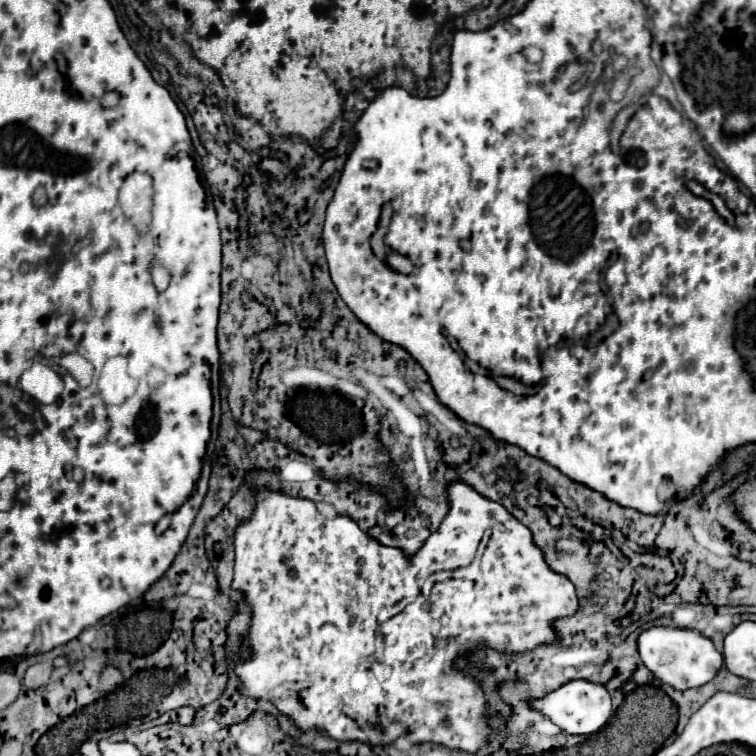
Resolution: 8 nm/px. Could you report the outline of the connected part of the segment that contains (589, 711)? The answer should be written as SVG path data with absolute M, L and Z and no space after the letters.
M579 679L579 681L565 683L557 691L545 695L543 699L531 701L531 707L541 711L545 717L549 717L553 723L557 723L563 731L571 735L589 735L605 725L605 715L611 715L611 697L605 685Z

